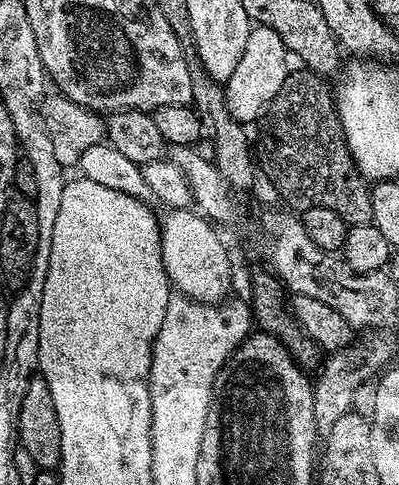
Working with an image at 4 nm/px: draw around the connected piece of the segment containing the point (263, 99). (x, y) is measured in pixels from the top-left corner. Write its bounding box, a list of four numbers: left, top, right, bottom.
[224,24,287,123]

